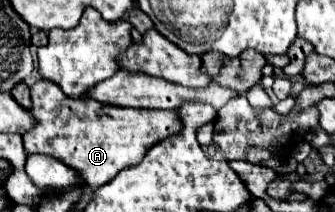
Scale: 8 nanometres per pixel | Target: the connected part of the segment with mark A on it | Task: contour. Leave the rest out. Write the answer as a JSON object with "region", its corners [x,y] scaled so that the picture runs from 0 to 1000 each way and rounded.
{"region":[[[131,373],[90,410],[90,467],[90,533],[107,590],[72,627],[78,722],[161,741],[167,759],[221,797],[269,892],[334,854],[358,797],[418,769],[430,722],[460,675],[531,627],[531,552],[519,524],[328,505],[275,467],[227,476],[197,458],[167,392]]]}

